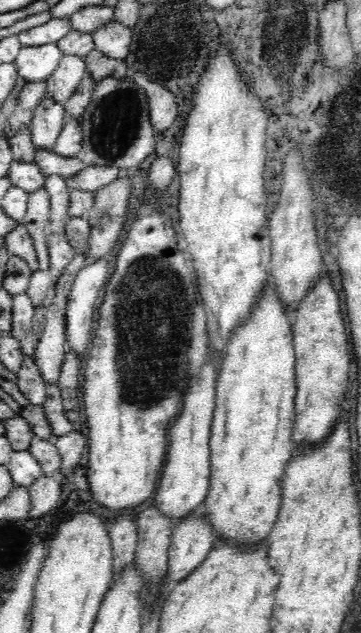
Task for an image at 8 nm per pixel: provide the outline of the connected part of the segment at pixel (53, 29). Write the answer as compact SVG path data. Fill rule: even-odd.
M52 17L45 22L45 25L28 29L16 36L22 47L39 47L40 45L56 44L59 39L63 39L71 30L69 17Z

